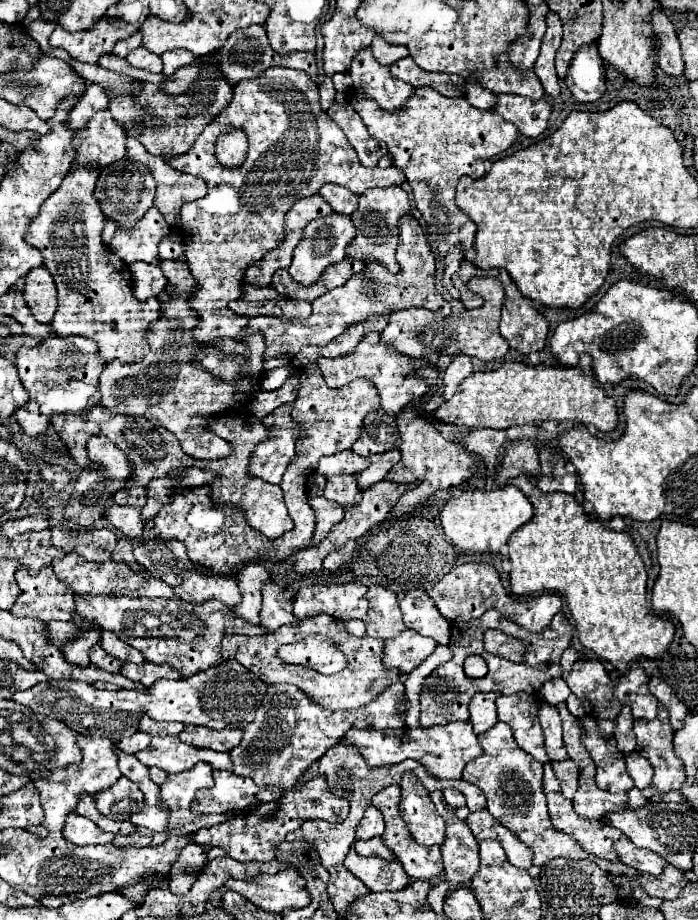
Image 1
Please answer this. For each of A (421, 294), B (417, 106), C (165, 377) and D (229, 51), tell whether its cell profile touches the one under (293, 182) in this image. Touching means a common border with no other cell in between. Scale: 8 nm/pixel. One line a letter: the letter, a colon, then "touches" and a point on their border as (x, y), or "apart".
A: touches (265, 346)
B: touches (400, 170)
C: touches (192, 337)
D: touches (283, 67)

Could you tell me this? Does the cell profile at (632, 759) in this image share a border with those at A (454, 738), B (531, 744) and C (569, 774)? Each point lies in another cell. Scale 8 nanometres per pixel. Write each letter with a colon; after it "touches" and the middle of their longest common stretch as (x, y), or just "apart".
A: apart
B: apart
C: apart

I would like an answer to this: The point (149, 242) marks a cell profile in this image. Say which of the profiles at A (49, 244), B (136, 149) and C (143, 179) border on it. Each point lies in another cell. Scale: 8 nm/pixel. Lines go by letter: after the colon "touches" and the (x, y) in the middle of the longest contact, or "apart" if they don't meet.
A: touches (117, 256)
B: touches (163, 216)
C: touches (137, 222)

